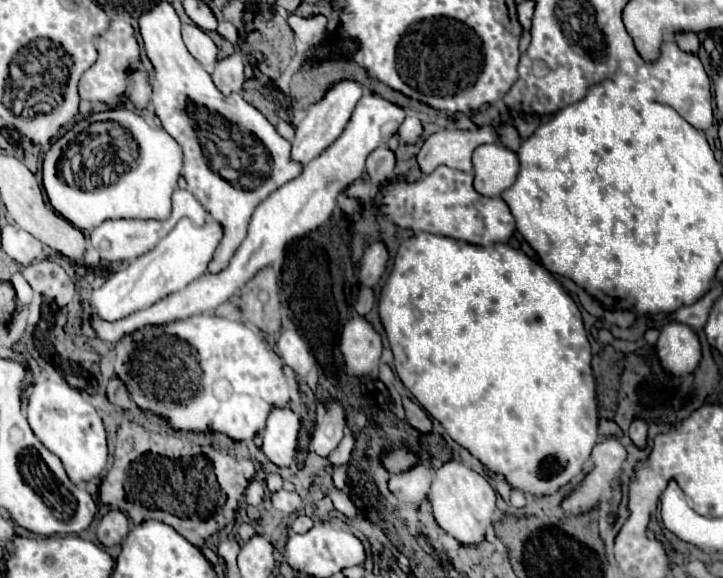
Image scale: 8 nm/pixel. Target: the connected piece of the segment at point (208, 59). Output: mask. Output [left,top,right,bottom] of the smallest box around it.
[182,25,218,67]

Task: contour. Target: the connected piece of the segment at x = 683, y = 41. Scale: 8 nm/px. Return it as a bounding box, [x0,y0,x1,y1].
[674,33,700,55]

